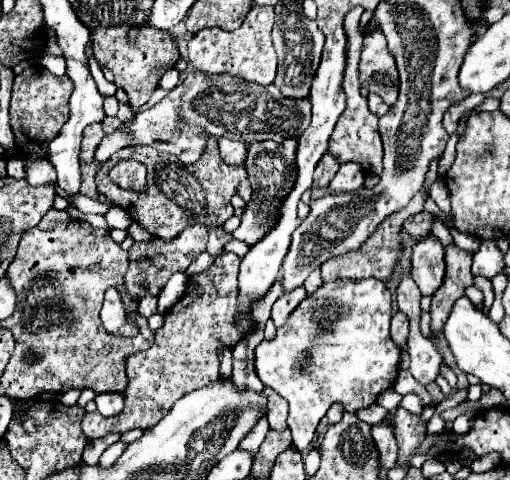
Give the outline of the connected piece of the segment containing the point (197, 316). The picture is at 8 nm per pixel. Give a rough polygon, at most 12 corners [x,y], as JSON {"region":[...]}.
{"region":[[208,227],[152,347],[128,359],[124,411],[84,415],[90,441],[148,429],[218,379],[236,323],[240,257]]}

